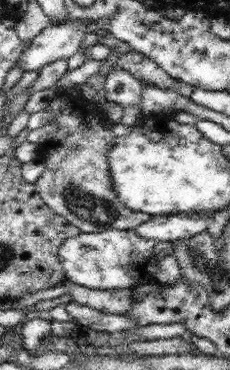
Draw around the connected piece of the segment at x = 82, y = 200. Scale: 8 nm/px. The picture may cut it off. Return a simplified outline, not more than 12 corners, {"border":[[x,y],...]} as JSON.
{"border":[[62,89],[47,107],[34,183],[81,232],[134,229],[111,187],[115,134],[98,103]]}

